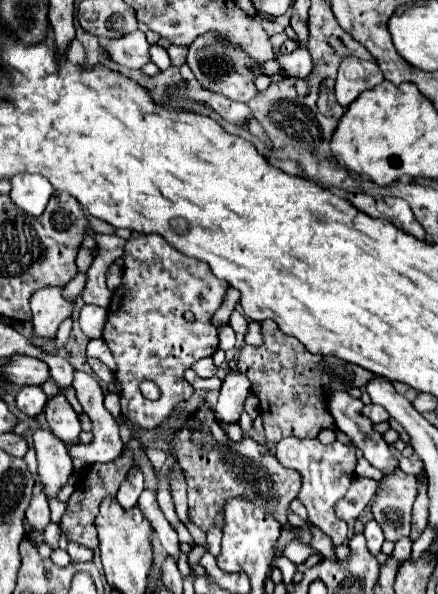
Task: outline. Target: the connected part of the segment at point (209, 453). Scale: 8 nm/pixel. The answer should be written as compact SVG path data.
M207 402L199 404L199 408L189 416L189 420L173 436L169 436L167 442L169 442L169 452L183 468L187 478L189 520L195 526L199 526L201 530L209 530L211 526L223 528L223 516L221 516L223 504L229 498L247 496L249 500L255 500L255 504L271 508L271 512L279 516L283 528L297 532L287 522L287 510L289 502L297 498L301 488L299 472L281 466L279 460L255 440L243 440L237 444L231 442L225 436L225 432L219 428Z

